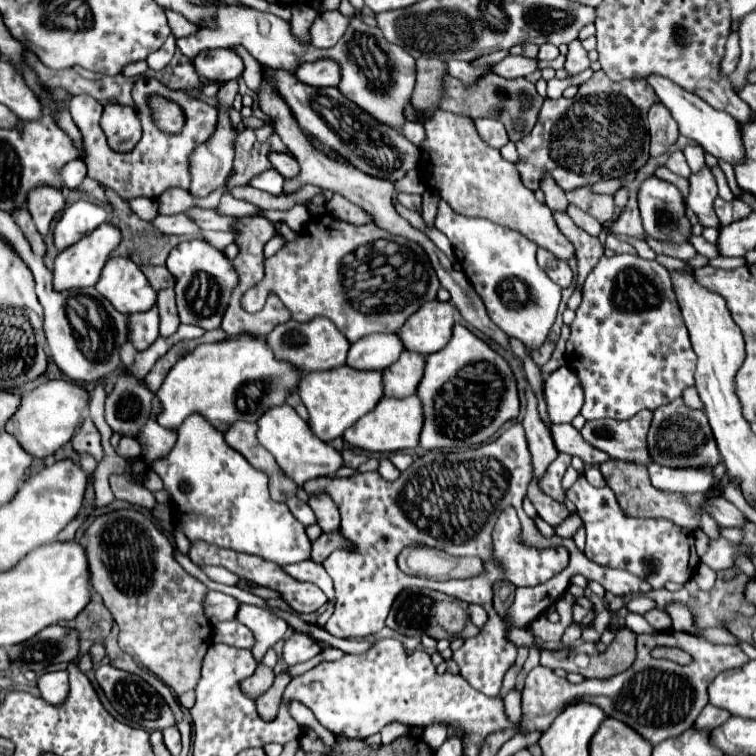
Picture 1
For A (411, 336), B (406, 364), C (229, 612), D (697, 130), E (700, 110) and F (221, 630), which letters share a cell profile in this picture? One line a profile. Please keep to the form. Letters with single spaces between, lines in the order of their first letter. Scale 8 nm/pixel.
A
B
C
D E
F

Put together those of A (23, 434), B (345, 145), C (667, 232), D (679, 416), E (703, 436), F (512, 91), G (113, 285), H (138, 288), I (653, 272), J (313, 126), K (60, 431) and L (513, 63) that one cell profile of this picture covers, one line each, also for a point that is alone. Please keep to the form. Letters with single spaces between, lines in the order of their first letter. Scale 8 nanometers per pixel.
A K
B J
C
D E
F
G H
I
L

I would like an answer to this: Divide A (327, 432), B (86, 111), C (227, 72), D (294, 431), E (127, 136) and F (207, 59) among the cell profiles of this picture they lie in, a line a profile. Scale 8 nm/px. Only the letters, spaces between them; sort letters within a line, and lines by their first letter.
A
B
C F
D
E

